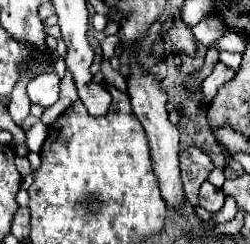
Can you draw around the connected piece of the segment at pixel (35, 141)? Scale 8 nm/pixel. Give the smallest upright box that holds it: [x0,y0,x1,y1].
[26,122,48,152]

